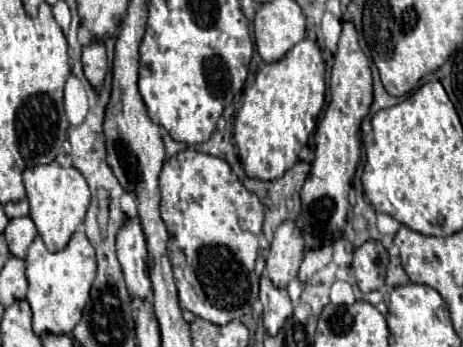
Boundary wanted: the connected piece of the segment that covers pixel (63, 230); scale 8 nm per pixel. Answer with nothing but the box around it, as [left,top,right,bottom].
[22,160,90,250]

